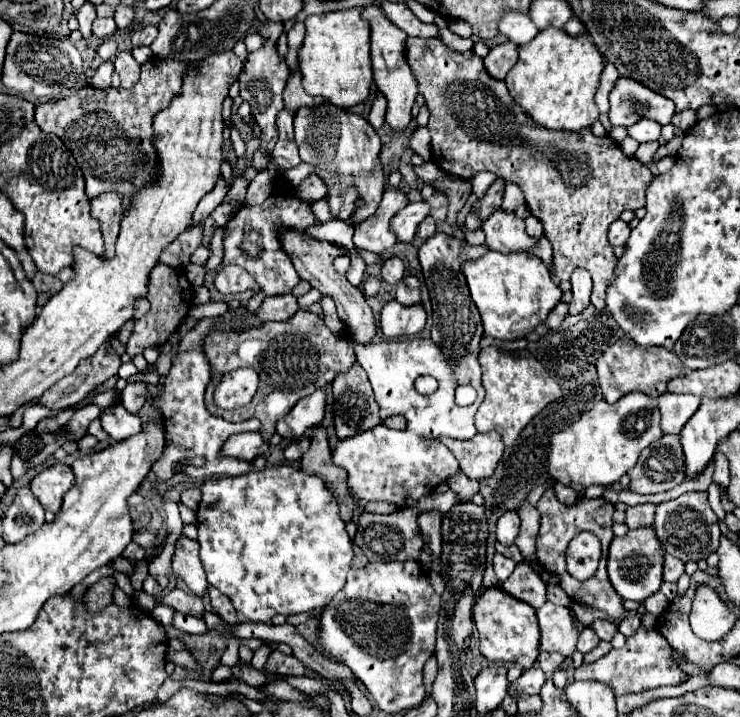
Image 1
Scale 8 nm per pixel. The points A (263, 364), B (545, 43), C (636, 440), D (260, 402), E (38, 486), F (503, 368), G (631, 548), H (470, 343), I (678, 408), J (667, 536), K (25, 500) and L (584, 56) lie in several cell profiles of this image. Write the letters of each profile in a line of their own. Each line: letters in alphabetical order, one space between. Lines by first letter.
A D
B L
C
E
F
G
H
I
J
K

